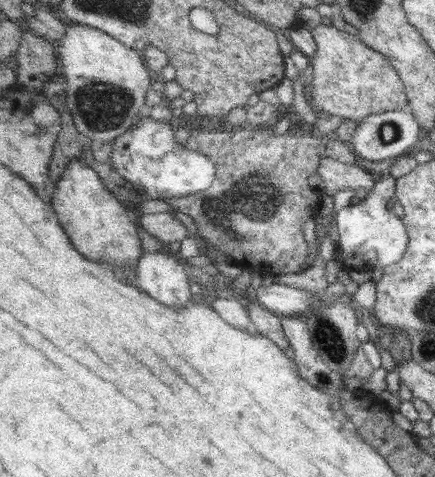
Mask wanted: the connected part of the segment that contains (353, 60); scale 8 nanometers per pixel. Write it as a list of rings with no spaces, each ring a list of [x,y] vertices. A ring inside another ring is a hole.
[[[329,21],[313,29],[313,34],[319,45],[318,53],[311,59],[312,72],[308,75],[313,87],[308,95],[313,98],[313,106],[359,123],[370,115],[386,111],[412,113],[404,81],[389,57],[370,47],[360,35],[338,29]]]

